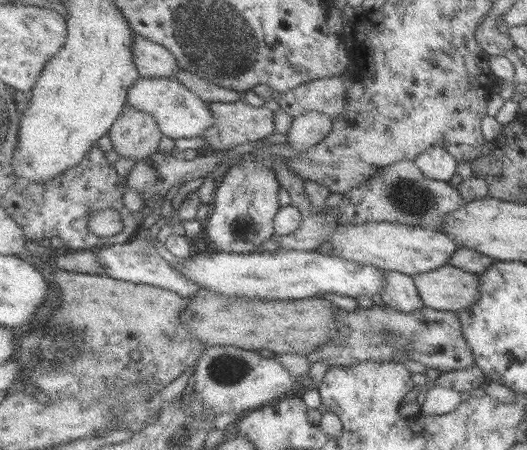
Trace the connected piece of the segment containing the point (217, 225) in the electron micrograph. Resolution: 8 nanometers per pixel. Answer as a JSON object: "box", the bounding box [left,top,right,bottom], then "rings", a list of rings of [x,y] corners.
{"box":[204,158,282,253],"rings":[[[252,158],[226,170],[223,182],[214,191],[210,214],[204,222],[205,233],[214,247],[224,252],[254,253],[264,240],[277,238],[275,219],[282,208],[281,187],[277,174]]]}

